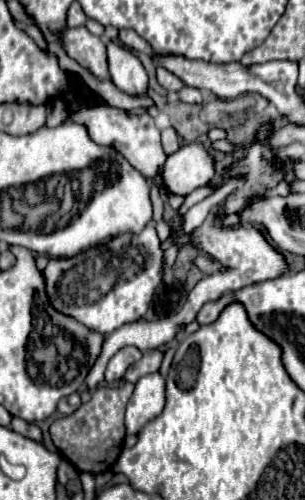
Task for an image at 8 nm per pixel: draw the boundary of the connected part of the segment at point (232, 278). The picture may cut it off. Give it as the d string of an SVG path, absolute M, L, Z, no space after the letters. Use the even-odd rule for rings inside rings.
M209 214L205 224L199 226L197 230L191 232L191 240L195 246L199 246L203 252L207 252L209 256L213 256L217 262L221 262L223 266L227 266L227 272L217 272L211 276L205 276L201 282L197 282L197 286L191 290L187 302L209 302L219 298L223 292L227 290L237 290L255 282L263 282L263 280L271 280L277 278L279 274L287 272L287 264L285 258L273 248L269 246L269 242L263 238L263 234L257 228L239 228L239 230L223 230L221 226L215 224L215 214ZM197 292L213 292L213 294L197 294Z

